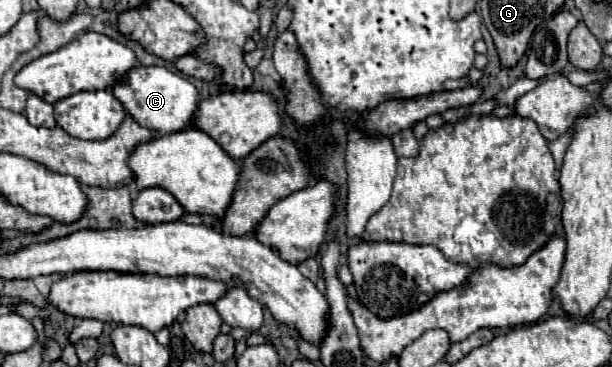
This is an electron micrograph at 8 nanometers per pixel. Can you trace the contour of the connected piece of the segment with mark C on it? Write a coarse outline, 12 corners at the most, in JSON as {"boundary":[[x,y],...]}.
{"boundary":[[132,67],[112,85],[140,127],[188,127],[196,87],[166,67]]}

